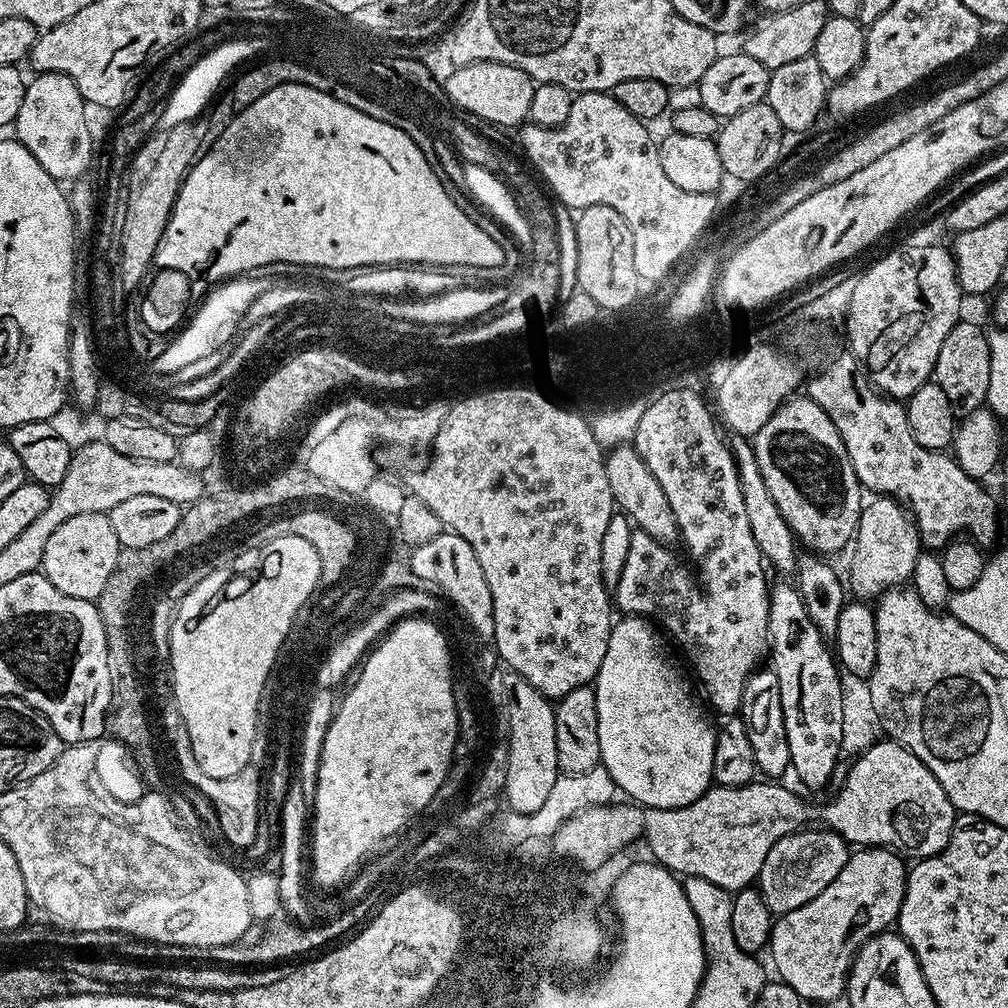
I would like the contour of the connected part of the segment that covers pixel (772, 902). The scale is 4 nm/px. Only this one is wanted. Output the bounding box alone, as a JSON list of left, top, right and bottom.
[758,826,849,914]

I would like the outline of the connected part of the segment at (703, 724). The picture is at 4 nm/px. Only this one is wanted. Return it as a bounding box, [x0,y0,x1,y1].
[594,616,717,808]

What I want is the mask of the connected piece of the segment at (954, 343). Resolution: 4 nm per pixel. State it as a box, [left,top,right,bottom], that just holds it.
[932,318,990,414]

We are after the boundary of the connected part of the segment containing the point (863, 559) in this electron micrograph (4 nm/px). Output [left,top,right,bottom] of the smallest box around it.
[846,494,922,602]

